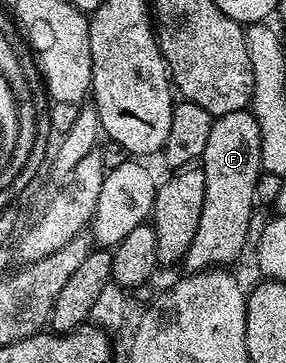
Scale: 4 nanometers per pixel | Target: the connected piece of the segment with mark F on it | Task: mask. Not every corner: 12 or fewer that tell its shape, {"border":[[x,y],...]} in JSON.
{"border":[[215,116],[185,272],[224,269],[258,207],[260,126]]}

